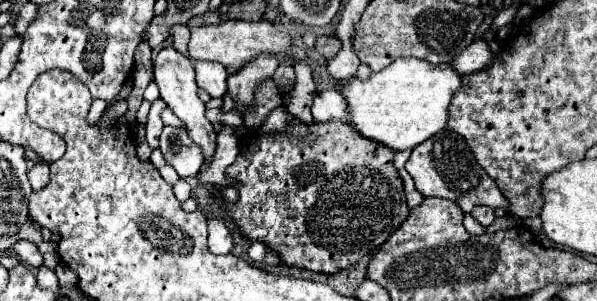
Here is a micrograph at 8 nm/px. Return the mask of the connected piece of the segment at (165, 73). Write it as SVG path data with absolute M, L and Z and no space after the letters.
M172 47L162 49L154 59L154 81L160 87L160 97L174 111L174 115L184 123L186 133L204 153L204 165L208 165L208 161L214 157L214 151L216 151L216 131L214 131L214 125L204 117L204 103L200 101L200 97L196 93L198 87L196 87L192 61L186 55L180 55Z

